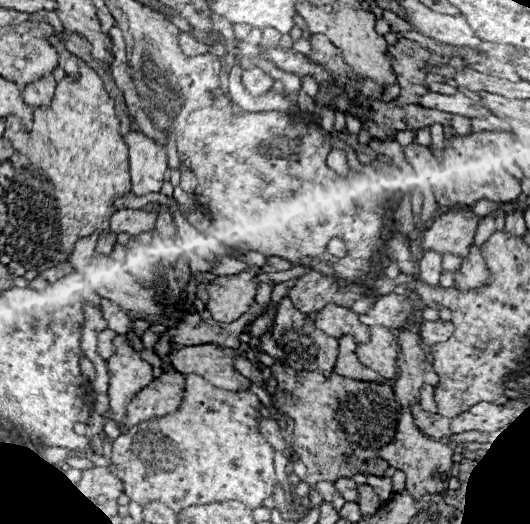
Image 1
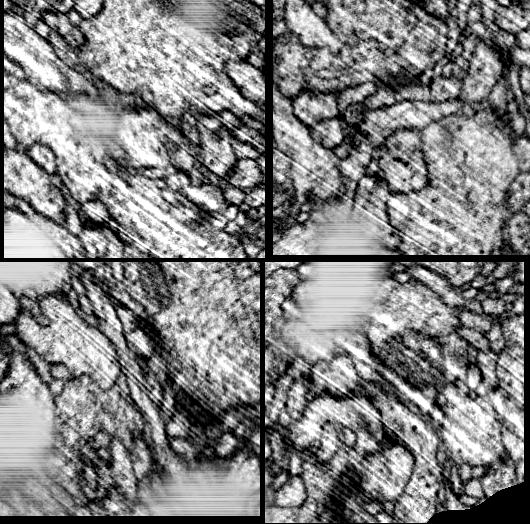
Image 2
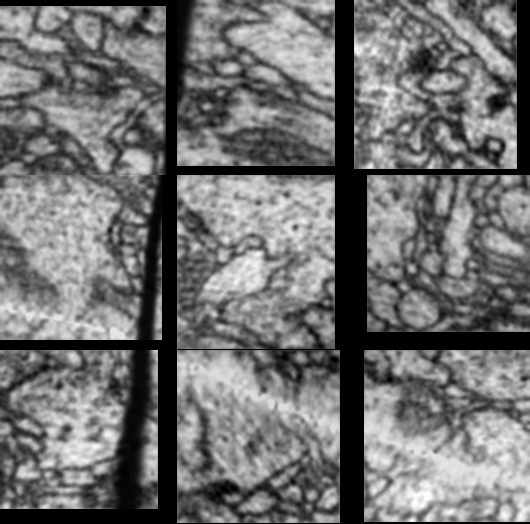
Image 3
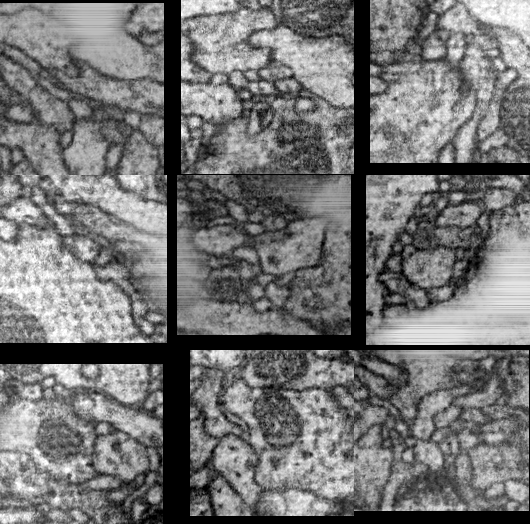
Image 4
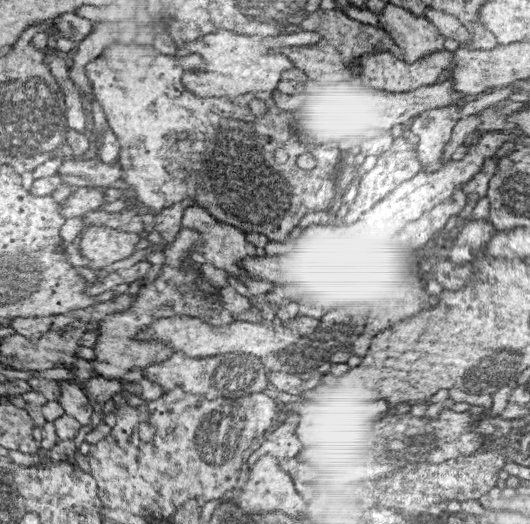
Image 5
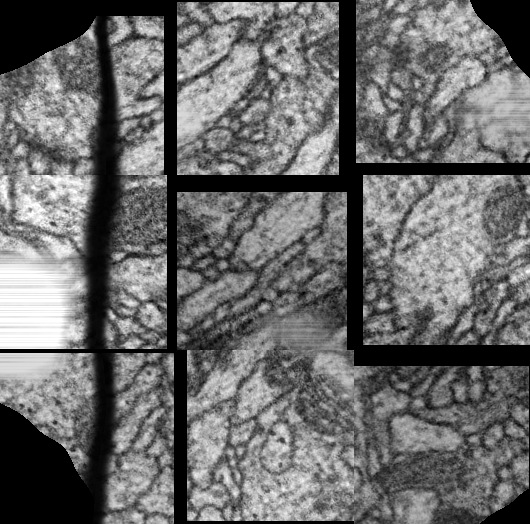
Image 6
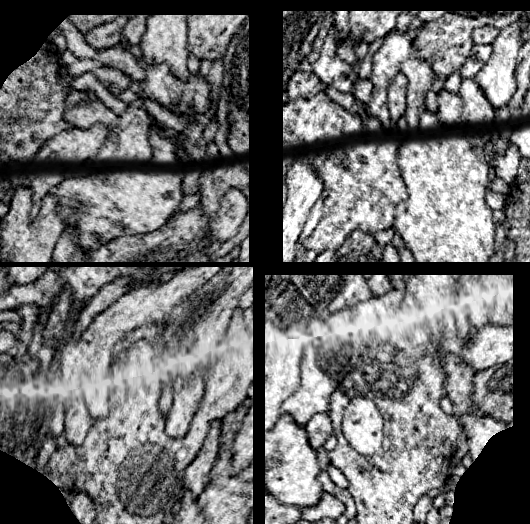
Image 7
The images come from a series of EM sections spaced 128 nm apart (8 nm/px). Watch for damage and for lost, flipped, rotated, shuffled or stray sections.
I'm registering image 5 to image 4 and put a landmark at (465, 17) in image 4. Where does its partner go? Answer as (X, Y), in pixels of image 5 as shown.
(116, 11)

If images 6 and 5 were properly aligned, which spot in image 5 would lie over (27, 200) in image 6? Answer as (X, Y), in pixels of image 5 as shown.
(104, 59)

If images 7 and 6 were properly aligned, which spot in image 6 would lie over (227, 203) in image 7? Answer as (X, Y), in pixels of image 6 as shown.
(228, 204)

